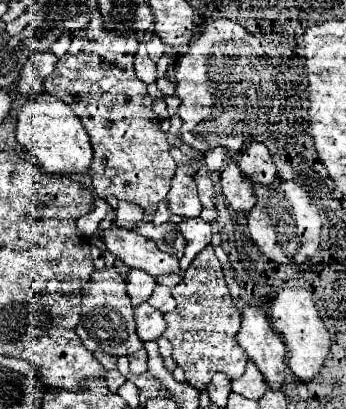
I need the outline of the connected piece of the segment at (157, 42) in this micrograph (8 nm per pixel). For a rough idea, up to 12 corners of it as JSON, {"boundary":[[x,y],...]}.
{"boundary":[[158,36],[146,42],[148,56],[158,62],[164,54],[164,42]]}

